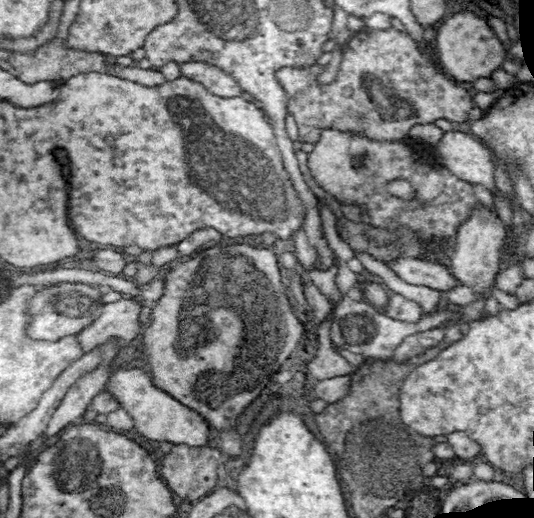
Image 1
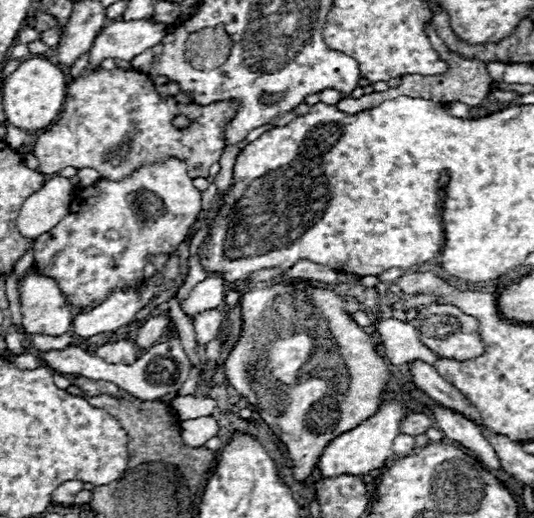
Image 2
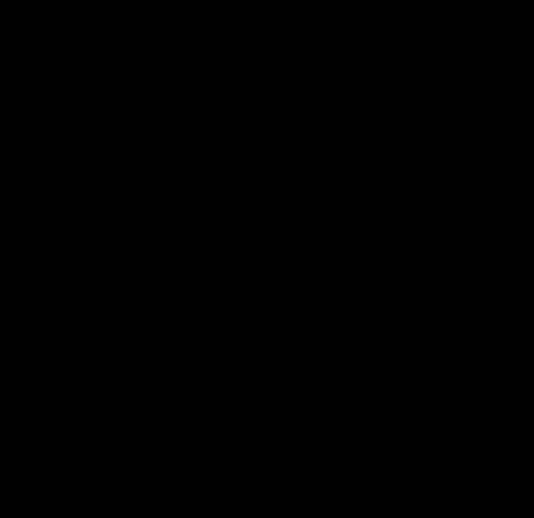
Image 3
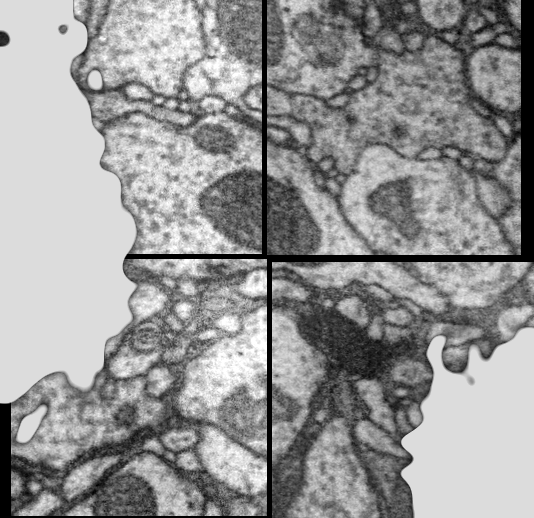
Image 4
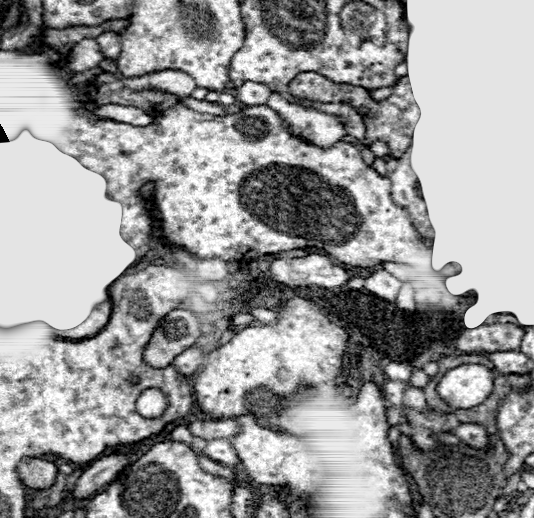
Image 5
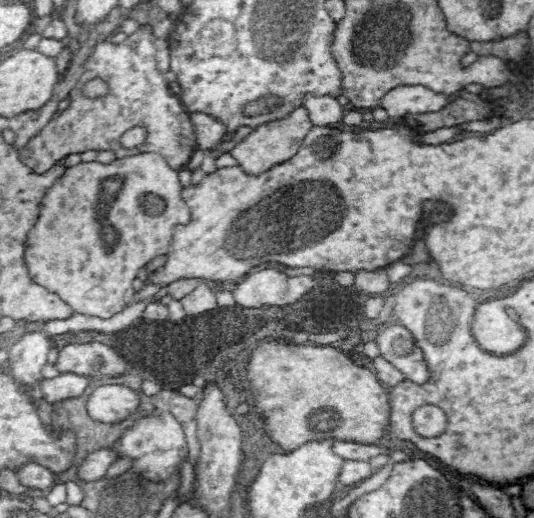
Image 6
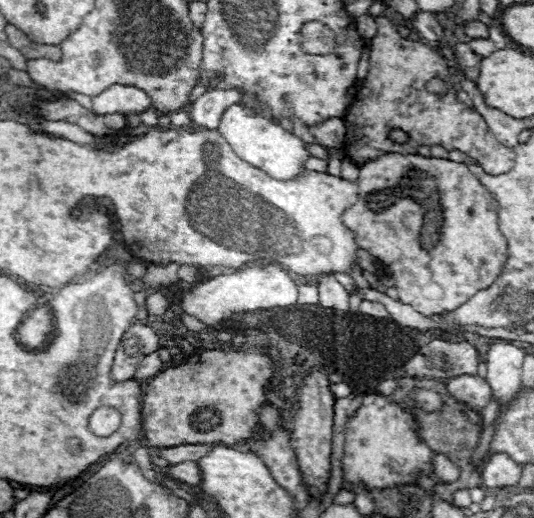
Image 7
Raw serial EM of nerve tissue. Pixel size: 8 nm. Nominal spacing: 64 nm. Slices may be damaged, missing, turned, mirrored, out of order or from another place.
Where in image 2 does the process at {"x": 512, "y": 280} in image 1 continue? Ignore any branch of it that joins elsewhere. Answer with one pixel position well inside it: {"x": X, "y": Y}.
{"x": 13, "y": 343}

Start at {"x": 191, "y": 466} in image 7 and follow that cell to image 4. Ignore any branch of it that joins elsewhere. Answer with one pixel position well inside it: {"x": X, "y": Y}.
{"x": 188, "y": 462}

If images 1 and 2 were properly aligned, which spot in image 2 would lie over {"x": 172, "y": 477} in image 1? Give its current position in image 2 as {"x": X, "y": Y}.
{"x": 361, "y": 504}

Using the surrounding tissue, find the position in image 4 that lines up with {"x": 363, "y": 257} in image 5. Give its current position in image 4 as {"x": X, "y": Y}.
{"x": 331, "y": 275}

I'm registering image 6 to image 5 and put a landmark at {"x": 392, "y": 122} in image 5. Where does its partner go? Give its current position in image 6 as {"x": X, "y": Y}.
{"x": 185, "y": 142}

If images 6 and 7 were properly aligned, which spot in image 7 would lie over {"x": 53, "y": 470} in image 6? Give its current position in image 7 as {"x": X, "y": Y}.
{"x": 480, "y": 470}

